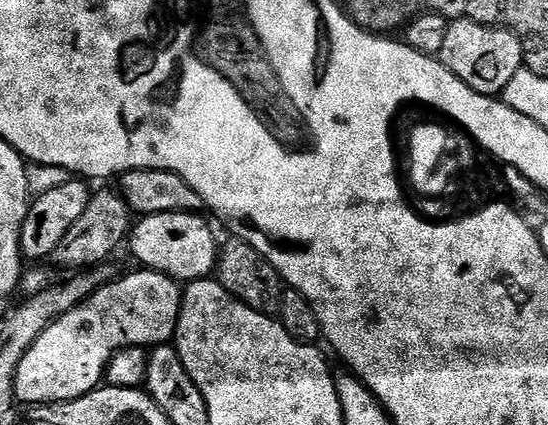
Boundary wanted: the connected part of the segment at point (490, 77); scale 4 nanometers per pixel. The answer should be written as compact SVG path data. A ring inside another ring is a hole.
M468 19L450 20L449 30L443 42L443 51L439 54L439 60L444 63L453 74L467 87L471 87L476 93L482 93L484 97L497 97L504 94L507 83L515 79L515 75L523 67L525 56L521 40L510 29L498 29L495 25L480 25Z

